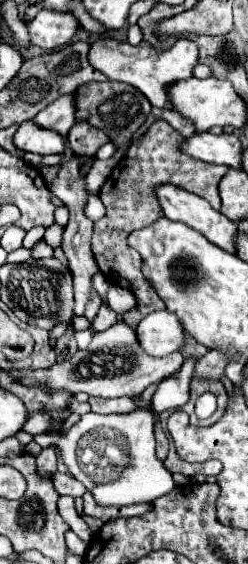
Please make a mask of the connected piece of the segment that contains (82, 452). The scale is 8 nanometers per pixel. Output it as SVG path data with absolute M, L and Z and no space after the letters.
M131 411L127 415L97 415L85 413L67 435L39 433L33 437L41 447L55 445L69 469L69 473L93 493L99 505L125 507L135 503L149 503L171 493L177 487L173 473L167 471L155 453L153 415L149 411Z

